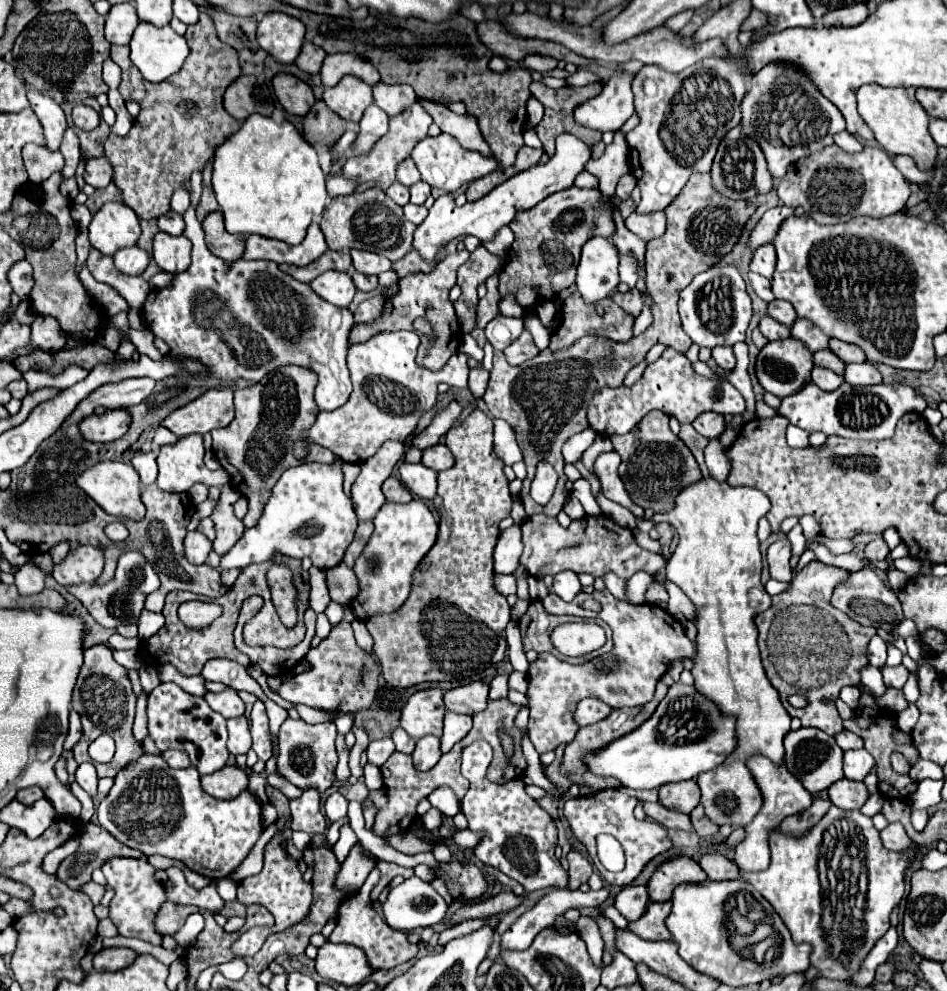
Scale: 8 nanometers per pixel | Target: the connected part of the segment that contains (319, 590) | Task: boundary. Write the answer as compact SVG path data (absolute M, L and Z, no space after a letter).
M311 567L309 575L311 575L311 609L315 613L323 613L331 603L331 597L325 585L325 571L319 567Z

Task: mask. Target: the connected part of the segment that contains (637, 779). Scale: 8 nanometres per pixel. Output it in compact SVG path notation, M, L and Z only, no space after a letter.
M675 683L651 719L605 749L585 755L585 763L593 773L613 775L629 789L657 789L665 783L697 779L735 751L735 723L735 717L721 713L693 685Z

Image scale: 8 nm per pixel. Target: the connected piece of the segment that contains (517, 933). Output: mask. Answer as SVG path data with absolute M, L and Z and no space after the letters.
M603 887L599 891L551 891L537 901L535 907L525 911L501 937L501 949L523 951L527 949L537 933L547 925L555 923L557 915L563 915L567 909L575 907L599 907L607 901L609 891Z

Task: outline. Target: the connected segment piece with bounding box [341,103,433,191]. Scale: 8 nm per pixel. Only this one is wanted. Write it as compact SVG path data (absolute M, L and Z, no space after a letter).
M415 103L411 107L407 107L407 111L395 115L389 119L389 133L377 141L377 145L373 147L373 151L369 155L361 155L361 157L349 157L341 175L349 177L349 179L357 179L359 183L367 183L367 181L377 181L379 189L387 189L387 185L395 183L395 169L397 165L409 157L409 153L413 151L413 145L417 145L417 141L421 141L423 137L427 137L427 129L433 123L433 117L423 109L423 105Z

